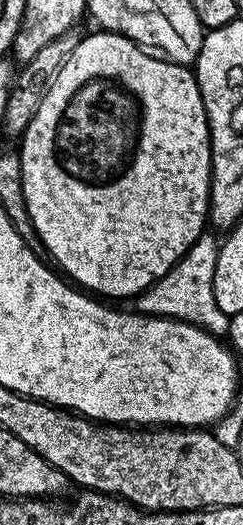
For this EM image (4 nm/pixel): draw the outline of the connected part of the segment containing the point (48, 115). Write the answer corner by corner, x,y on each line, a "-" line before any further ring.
98,29
95,32
95,35
83,34
76,49
72,49
72,57
68,57
68,61
64,61
64,69
56,73
52,89
48,89
44,101
40,101
36,117
32,117
26,134
21,136
24,201
28,205
32,225
36,225
36,233
45,254
51,255
49,258
57,264
63,276
69,277
79,288
95,296
105,297
110,301
133,300
160,277
164,277
164,273
171,271
182,260
186,250
207,230
210,213
210,126
206,120
198,80
189,66
159,57
133,43
128,37
115,35
112,31

